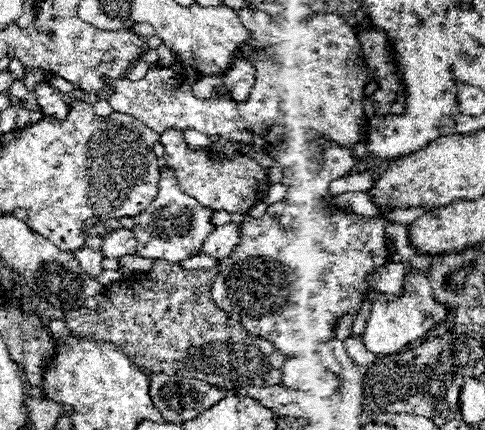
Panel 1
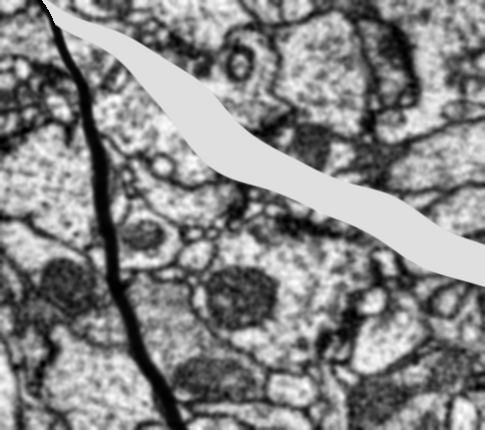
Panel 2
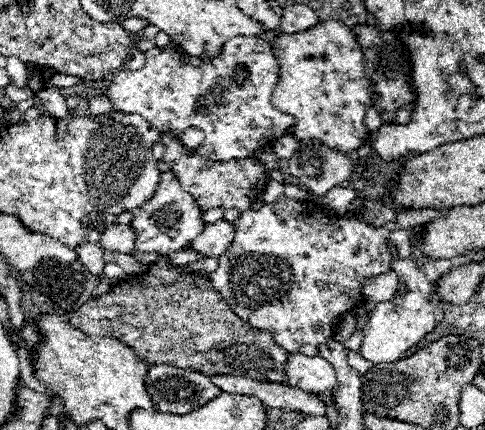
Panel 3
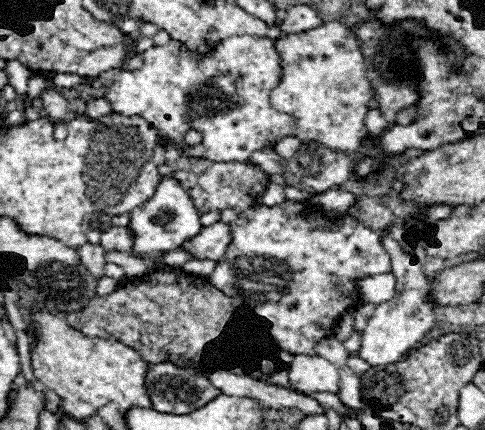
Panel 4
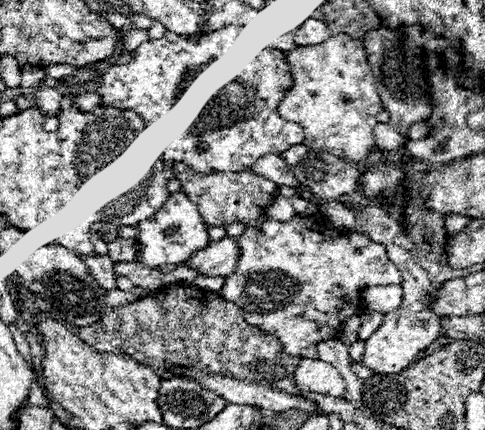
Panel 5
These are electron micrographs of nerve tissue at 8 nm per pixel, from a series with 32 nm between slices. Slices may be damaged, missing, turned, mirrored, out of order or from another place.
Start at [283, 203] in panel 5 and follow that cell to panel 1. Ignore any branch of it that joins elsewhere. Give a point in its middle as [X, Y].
[277, 191]

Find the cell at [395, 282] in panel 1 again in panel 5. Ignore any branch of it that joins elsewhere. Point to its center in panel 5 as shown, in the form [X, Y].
[386, 299]

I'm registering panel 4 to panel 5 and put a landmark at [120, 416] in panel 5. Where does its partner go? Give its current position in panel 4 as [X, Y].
[106, 398]

